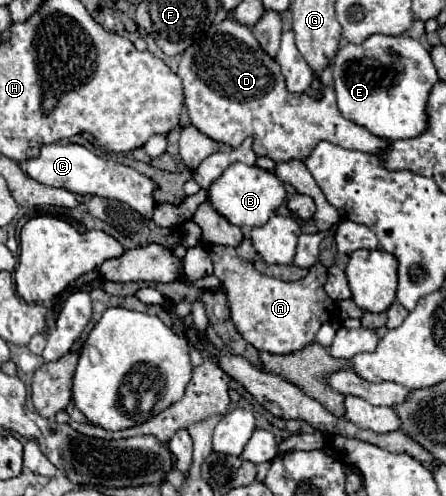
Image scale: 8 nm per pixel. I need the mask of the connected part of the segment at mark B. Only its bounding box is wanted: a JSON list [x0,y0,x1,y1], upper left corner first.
[207,163,285,227]

